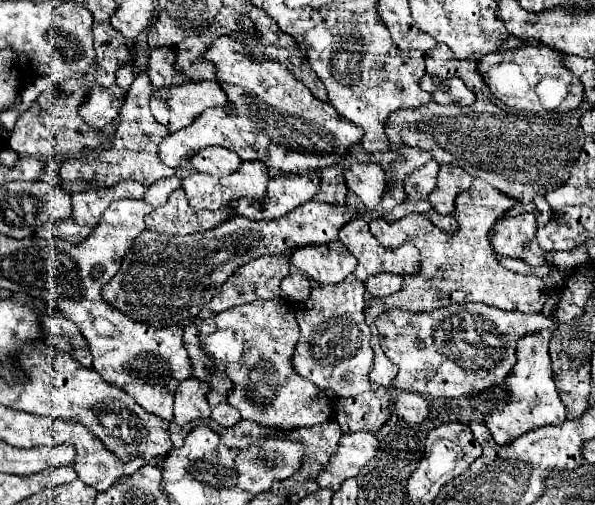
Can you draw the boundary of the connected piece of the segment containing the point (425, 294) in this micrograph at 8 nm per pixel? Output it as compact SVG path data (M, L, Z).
M475 179L473 185L457 195L453 217L457 219L457 231L447 233L431 223L425 213L409 213L395 223L387 223L383 219L373 219L369 223L371 233L385 245L399 245L399 241L411 241L421 253L421 273L405 275L405 285L399 293L393 293L383 299L371 299L365 307L365 323L371 329L371 349L375 353L373 369L369 371L369 379L383 387L389 387L397 375L397 367L381 353L379 335L373 319L381 311L389 309L407 309L407 311L433 311L439 307L447 307L449 303L485 303L503 311L521 311L521 313L537 313L541 311L543 303L547 301L547 287L545 281L533 273L521 275L505 269L491 249L487 241L489 229L493 223L515 207L517 199L497 191L483 179Z

